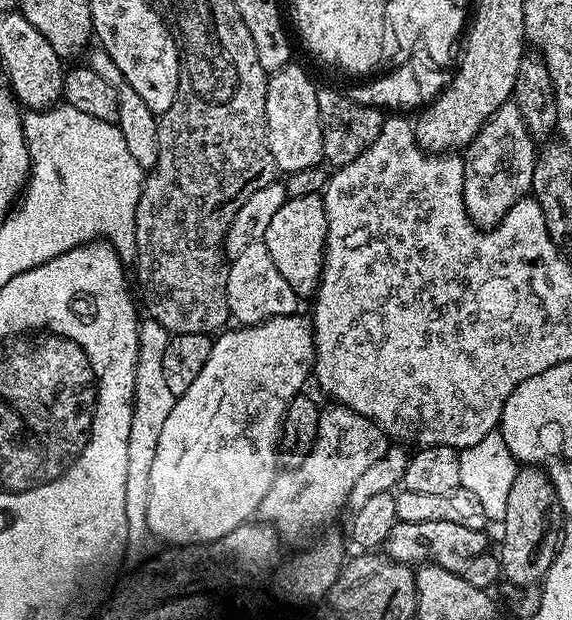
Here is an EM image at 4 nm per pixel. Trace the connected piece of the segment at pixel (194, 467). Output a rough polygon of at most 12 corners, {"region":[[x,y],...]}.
{"region":[[303,313],[234,326],[175,399],[147,529],[259,511],[315,360]]}

